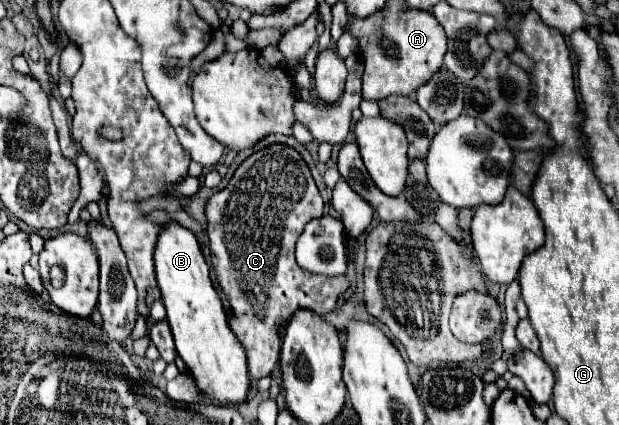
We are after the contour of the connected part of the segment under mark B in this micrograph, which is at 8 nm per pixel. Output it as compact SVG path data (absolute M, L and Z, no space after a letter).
M174 220L164 222L162 232L156 238L154 268L168 322L174 334L176 352L194 374L198 388L218 404L242 402L250 386L246 354L238 344L238 338L230 332L226 312L222 308L220 296L212 286L210 270L202 256L196 234Z

